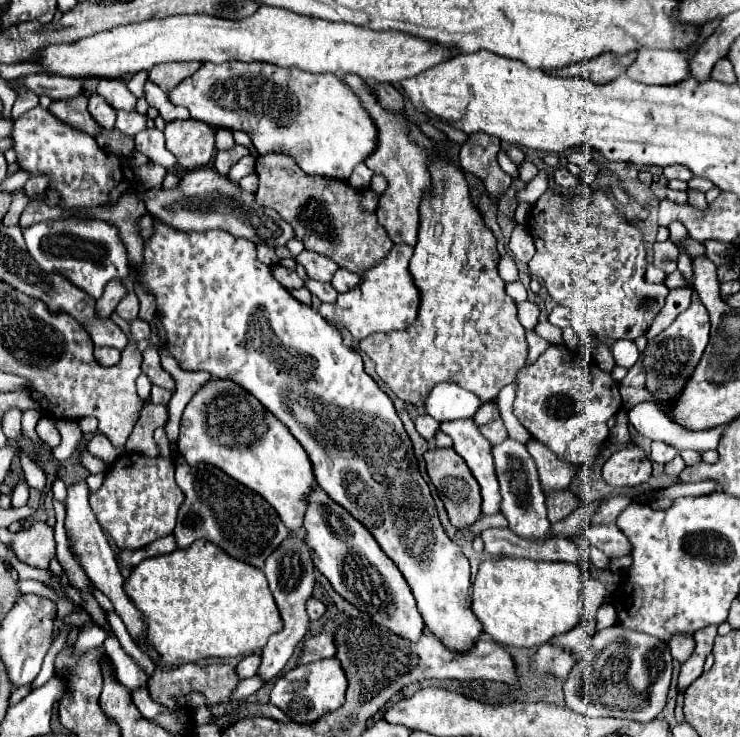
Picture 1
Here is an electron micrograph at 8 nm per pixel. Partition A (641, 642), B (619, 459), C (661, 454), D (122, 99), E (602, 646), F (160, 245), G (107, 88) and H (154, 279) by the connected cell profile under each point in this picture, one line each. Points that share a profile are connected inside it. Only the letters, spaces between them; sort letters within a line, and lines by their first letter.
A E
B
C
D G
F H

